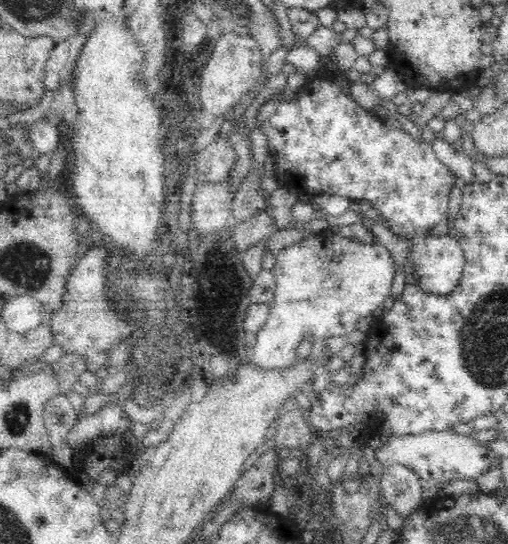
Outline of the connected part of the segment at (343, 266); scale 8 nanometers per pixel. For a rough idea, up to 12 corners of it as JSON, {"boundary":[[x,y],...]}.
{"boundary":[[328,232],[281,249],[252,361],[293,367],[391,294],[380,243]]}

